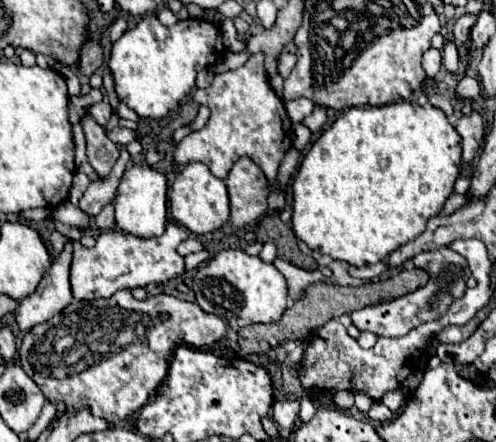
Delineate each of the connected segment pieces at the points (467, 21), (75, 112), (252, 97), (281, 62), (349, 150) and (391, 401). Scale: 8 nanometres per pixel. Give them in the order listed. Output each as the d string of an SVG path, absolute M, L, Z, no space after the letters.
M464 13L462 17L456 19L456 23L454 23L454 37L456 37L456 45L458 47L462 47L468 41L470 29L474 27L474 23L476 23L476 15L472 15L472 13Z
M70 97L70 121L72 121L72 125L82 119L86 107L88 107L86 97Z
M250 55L250 59L240 69L216 75L214 83L208 89L198 89L192 97L198 103L206 103L212 113L204 129L190 133L176 145L174 163L188 165L192 161L200 161L208 165L212 175L218 175L218 179L226 179L236 159L248 157L262 169L270 189L274 191L278 167L284 153L292 147L294 131L282 99L270 87L264 69L264 55Z
M284 51L284 53L280 55L280 59L278 59L278 73L280 73L280 75L286 79L286 77L290 75L290 71L294 69L296 61L298 61L298 57L296 57L294 53L288 53L288 51Z
M390 103L390 105L382 105L382 107L350 107L350 109L346 109L330 125L330 129L326 129L320 135L320 139L312 145L312 149L302 159L302 165L294 177L294 183L292 183L292 195L294 195L292 229L294 229L296 237L302 239L310 249L318 249L318 251L330 255L332 259L346 261L348 265L354 265L354 267L366 267L366 265L372 265L372 263L386 259L392 251L396 251L398 247L402 247L410 239L418 237L426 229L428 219L442 211L444 201L454 191L454 183L460 175L460 165L462 165L460 141L462 139L456 133L456 129L448 123L446 115L436 107L420 107L420 105L412 105L412 103Z
M402 389L390 391L390 393L386 393L386 395L382 397L382 403L384 403L390 411L394 411L394 413L404 405L404 401L406 401L406 397L404 397L404 391L402 391Z

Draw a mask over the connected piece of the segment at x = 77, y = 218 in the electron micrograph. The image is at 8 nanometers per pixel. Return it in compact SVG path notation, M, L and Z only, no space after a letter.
M60 203L54 209L54 219L58 219L60 223L68 225L68 227L86 227L88 225L88 215L82 213L80 207L74 207L72 203Z

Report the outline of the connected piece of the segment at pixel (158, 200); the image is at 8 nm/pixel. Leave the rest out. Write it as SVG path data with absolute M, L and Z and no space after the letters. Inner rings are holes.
M132 165L124 173L124 179L118 185L118 193L114 199L116 227L144 239L162 235L166 229L166 191L168 183L160 171L148 165Z

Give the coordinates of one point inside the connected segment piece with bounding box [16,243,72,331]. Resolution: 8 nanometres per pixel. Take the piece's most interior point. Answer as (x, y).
(53, 294)

